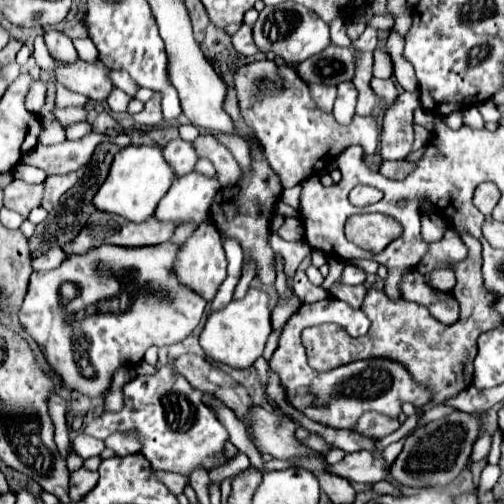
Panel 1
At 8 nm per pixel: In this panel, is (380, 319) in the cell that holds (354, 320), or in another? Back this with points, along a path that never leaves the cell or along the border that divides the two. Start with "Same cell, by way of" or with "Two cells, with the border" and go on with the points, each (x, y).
Two cells, with the border (360, 309), (363, 310), (371, 321), (371, 327), (365, 336), (351, 336), (335, 323), (305, 328), (302, 336)

